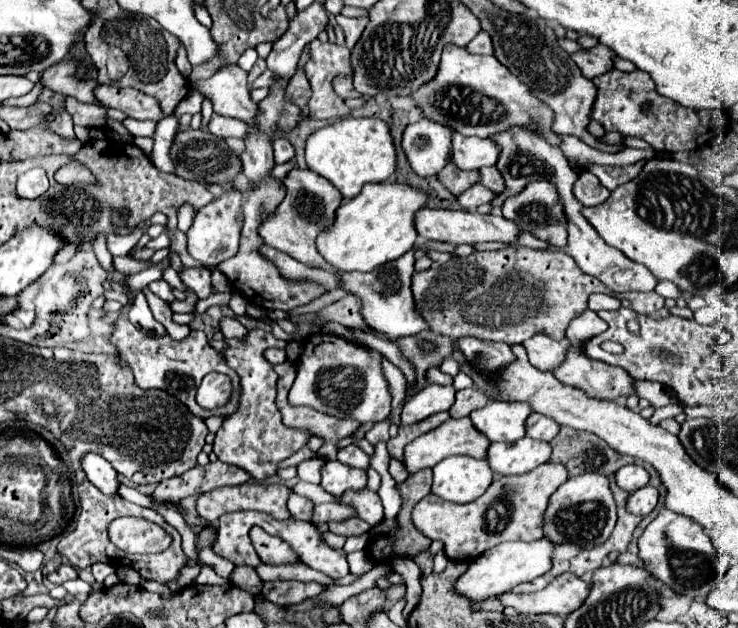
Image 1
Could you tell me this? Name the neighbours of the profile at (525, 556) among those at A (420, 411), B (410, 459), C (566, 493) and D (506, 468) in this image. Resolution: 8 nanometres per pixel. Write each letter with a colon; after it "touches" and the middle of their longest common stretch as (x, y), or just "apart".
A: apart
B: apart
C: touches (549, 540)
D: apart

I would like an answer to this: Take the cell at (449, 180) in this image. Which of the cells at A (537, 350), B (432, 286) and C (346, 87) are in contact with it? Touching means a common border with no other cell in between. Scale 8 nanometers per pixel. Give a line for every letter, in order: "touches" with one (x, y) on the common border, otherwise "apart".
A: apart
B: apart
C: apart

